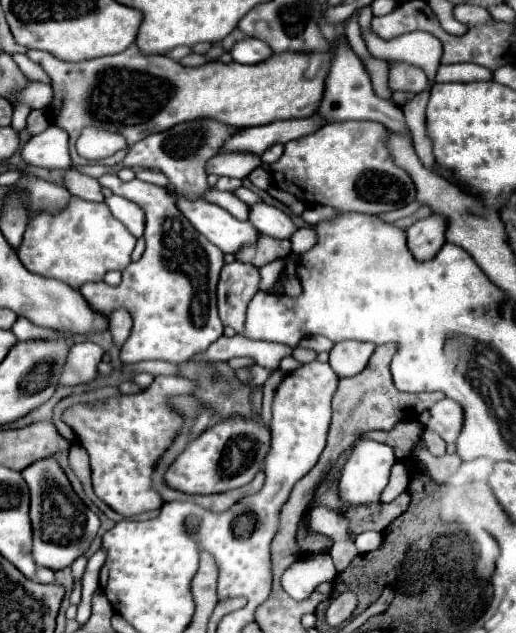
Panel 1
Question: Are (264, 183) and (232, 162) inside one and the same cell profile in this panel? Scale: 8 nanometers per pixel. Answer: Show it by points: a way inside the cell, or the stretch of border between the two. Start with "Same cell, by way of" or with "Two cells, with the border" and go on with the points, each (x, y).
Two cells, with the border (248, 178), (248, 175), (250, 175), (250, 173), (252, 173), (254, 169), (257, 169), (259, 166), (263, 165)

